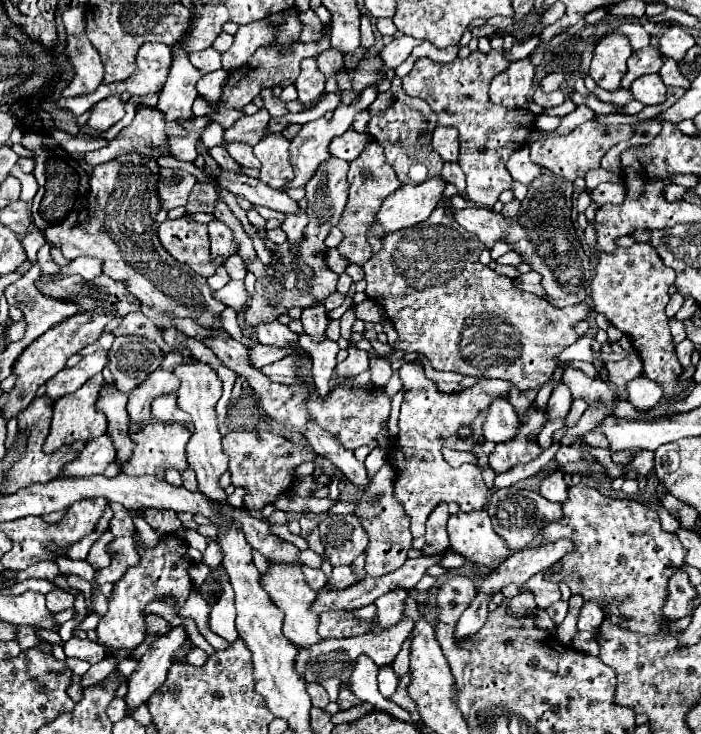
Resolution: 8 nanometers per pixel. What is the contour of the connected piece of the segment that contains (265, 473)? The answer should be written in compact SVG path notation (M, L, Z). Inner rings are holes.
M231 431L223 437L223 451L227 453L228 471L231 471L231 481L235 487L245 489L244 508L263 509L269 503L275 503L279 495L287 493L295 483L295 469L305 463L313 461L315 453L301 449L287 441L283 435L275 433L241 433Z

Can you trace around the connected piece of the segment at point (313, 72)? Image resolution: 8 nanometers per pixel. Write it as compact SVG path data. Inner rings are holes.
M303 59L301 61L301 75L295 81L298 99L302 103L310 103L325 91L325 75L319 71L315 59Z

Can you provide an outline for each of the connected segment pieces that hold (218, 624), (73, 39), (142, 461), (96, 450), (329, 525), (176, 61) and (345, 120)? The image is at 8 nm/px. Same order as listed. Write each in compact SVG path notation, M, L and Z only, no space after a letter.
M220 566L211 569L211 577L221 586L221 597L213 605L209 627L213 633L221 635L227 643L235 643L237 629L235 629L235 607L233 607L233 591L227 573Z
M77 5L73 9L67 9L63 15L63 25L67 31L67 59L73 63L73 79L63 89L61 97L75 97L83 93L91 93L101 85L103 79L103 63L99 59L99 53L93 49L85 35L85 19L83 19L83 7Z
M147 423L139 431L131 433L131 439L135 443L135 451L131 453L131 459L123 465L125 475L155 475L163 479L165 469L173 467L177 471L187 469L187 453L185 445L189 441L189 431L185 425L179 423Z
M105 433L101 437L95 437L91 441L87 441L81 455L75 461L65 465L63 475L69 475L69 477L99 475L113 461L115 461L115 445L111 443L111 437Z
M335 515L325 517L319 525L321 543L333 567L351 565L357 555L367 549L367 533L363 531L355 515Z
M177 45L173 49L173 65L167 77L167 83L163 85L157 109L163 111L165 121L183 121L189 119L191 105L197 97L195 83L201 79L199 69L195 69L189 63L189 55Z
M371 85L371 87L367 87L363 93L359 93L359 99L357 99L353 105L339 105L339 107L335 109L335 115L333 115L331 121L317 119L317 121L305 123L305 125L301 127L301 131L297 133L297 137L291 141L291 165L293 165L293 171L295 171L295 179L293 179L287 187L283 187L283 191L289 191L289 189L293 189L293 187L303 187L303 185L311 179L311 175L315 175L315 171L319 169L319 165L329 159L327 145L331 143L331 139L343 135L343 133L351 127L353 117L355 117L359 111L367 109L367 107L375 101L375 97L377 97L377 89L375 89L375 85Z

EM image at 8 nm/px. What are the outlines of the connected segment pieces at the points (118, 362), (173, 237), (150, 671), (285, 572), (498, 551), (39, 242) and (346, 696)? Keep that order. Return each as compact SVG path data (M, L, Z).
M125 335L115 337L109 351L109 369L115 377L115 385L123 393L131 393L151 371L155 371L163 361L163 351L153 345L147 337Z
M181 217L175 221L167 219L159 225L157 235L171 257L179 263L187 263L201 277L211 277L221 265L211 259L207 225L201 225L191 217Z
M173 627L167 635L159 637L151 649L143 655L137 669L127 679L127 715L133 715L133 711L143 705L163 683L167 677L167 671L171 667L173 653L187 641L187 633L183 627Z
M269 563L267 573L261 575L261 585L269 593L271 601L277 603L277 607L285 613L283 635L291 643L301 645L301 647L309 647L309 645L315 645L315 643L321 641L321 637L317 635L319 617L311 611L311 603L313 603L313 599L315 599L317 593L307 585L305 575L303 575L303 571L299 567L295 567L295 565L283 565L283 563Z
M485 509L475 513L459 511L451 515L447 531L451 549L473 563L495 569L509 555L507 543L493 531L491 519Z
M40 231L28 233L21 241L26 252L26 258L35 263L39 249L46 243L43 234Z
M343 687L343 689L339 691L337 705L339 705L341 711L345 711L345 709L351 709L351 707L355 707L355 705L361 705L361 699L357 699L347 687Z

